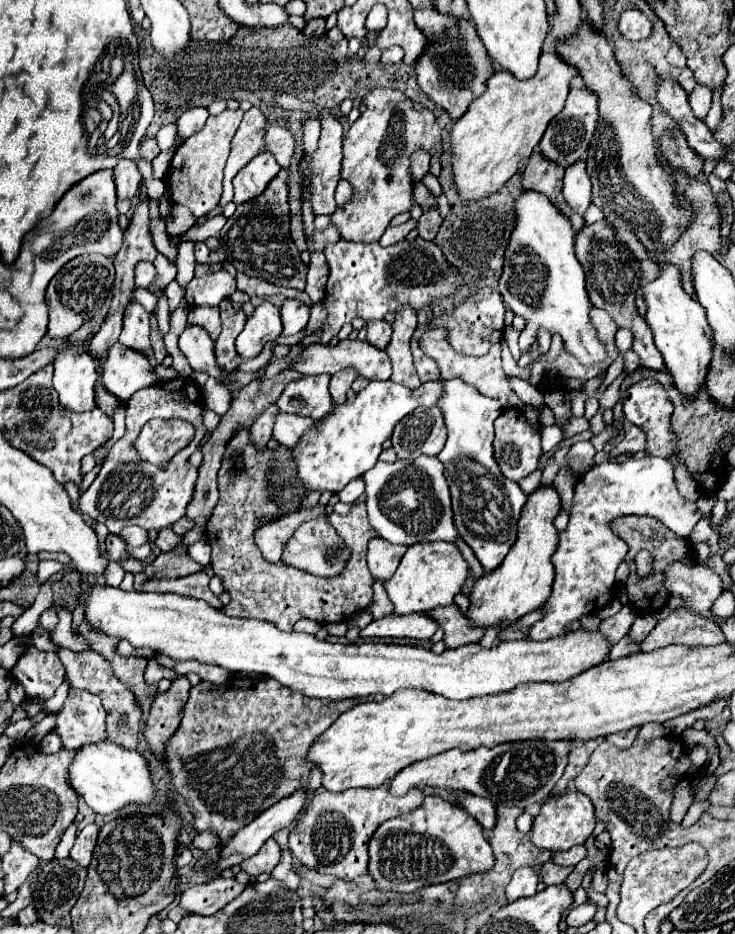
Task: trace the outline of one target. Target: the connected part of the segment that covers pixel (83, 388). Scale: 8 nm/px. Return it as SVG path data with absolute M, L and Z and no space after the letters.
M63 349L55 357L53 387L59 393L59 401L69 411L91 411L95 403L97 385L97 361L77 349Z

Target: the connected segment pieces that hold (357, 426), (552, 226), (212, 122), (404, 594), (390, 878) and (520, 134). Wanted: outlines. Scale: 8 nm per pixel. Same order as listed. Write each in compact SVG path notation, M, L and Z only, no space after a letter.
M371 381L365 389L361 389L353 403L343 403L333 407L333 411L315 423L313 429L305 431L305 435L299 439L299 443L293 449L293 461L297 463L297 475L307 491L319 491L319 493L339 493L349 481L361 477L365 471L369 471L375 463L379 453L383 451L383 443L391 439L395 425L411 413L419 405L437 405L443 391L443 381L431 381L423 383L419 389L407 389L403 385L397 385L393 381Z
M523 191L515 199L513 207L515 229L509 237L503 273L499 279L499 293L507 307L527 321L527 327L519 337L521 351L535 343L535 335L543 327L551 333L559 333L565 349L583 365L605 359L605 347L589 321L589 309L593 305L587 297L585 273L575 257L575 231L571 221L537 191Z
M225 109L217 117L209 117L205 127L191 135L183 145L177 149L171 167L167 171L167 183L173 185L173 203L181 203L191 209L195 217L203 217L213 211L221 197L221 181L223 181L223 167L231 151L231 139L239 129L243 119L243 111L229 111Z
M447 541L415 543L403 555L397 573L385 583L385 591L397 615L427 613L435 607L451 605L453 597L461 593L461 587L467 577L469 577L469 565L453 543Z
M425 797L423 805L413 813L385 821L369 841L369 857L369 875L379 883L379 889L397 893L413 893L427 885L457 881L473 873L487 873L495 863L495 855L483 833L483 827L479 827L479 823L475 823L467 811L441 797Z
M543 53L539 71L527 81L515 79L509 71L495 73L483 95L451 129L451 175L461 201L479 201L499 191L539 145L547 123L563 109L575 69L555 53Z

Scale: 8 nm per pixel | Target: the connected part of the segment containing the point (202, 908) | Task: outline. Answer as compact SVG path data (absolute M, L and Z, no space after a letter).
M215 877L215 879L209 879L207 883L187 887L181 893L179 907L197 915L213 915L223 905L239 897L241 893L243 893L243 885L239 885L235 879Z

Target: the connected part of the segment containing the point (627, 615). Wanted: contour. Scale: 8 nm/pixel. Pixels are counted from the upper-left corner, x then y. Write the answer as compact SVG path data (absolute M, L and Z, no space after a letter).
M625 605L617 615L603 619L599 629L601 629L601 633L605 633L605 637L611 643L619 643L627 635L633 621L635 621L635 613L633 613L633 609L629 605Z

